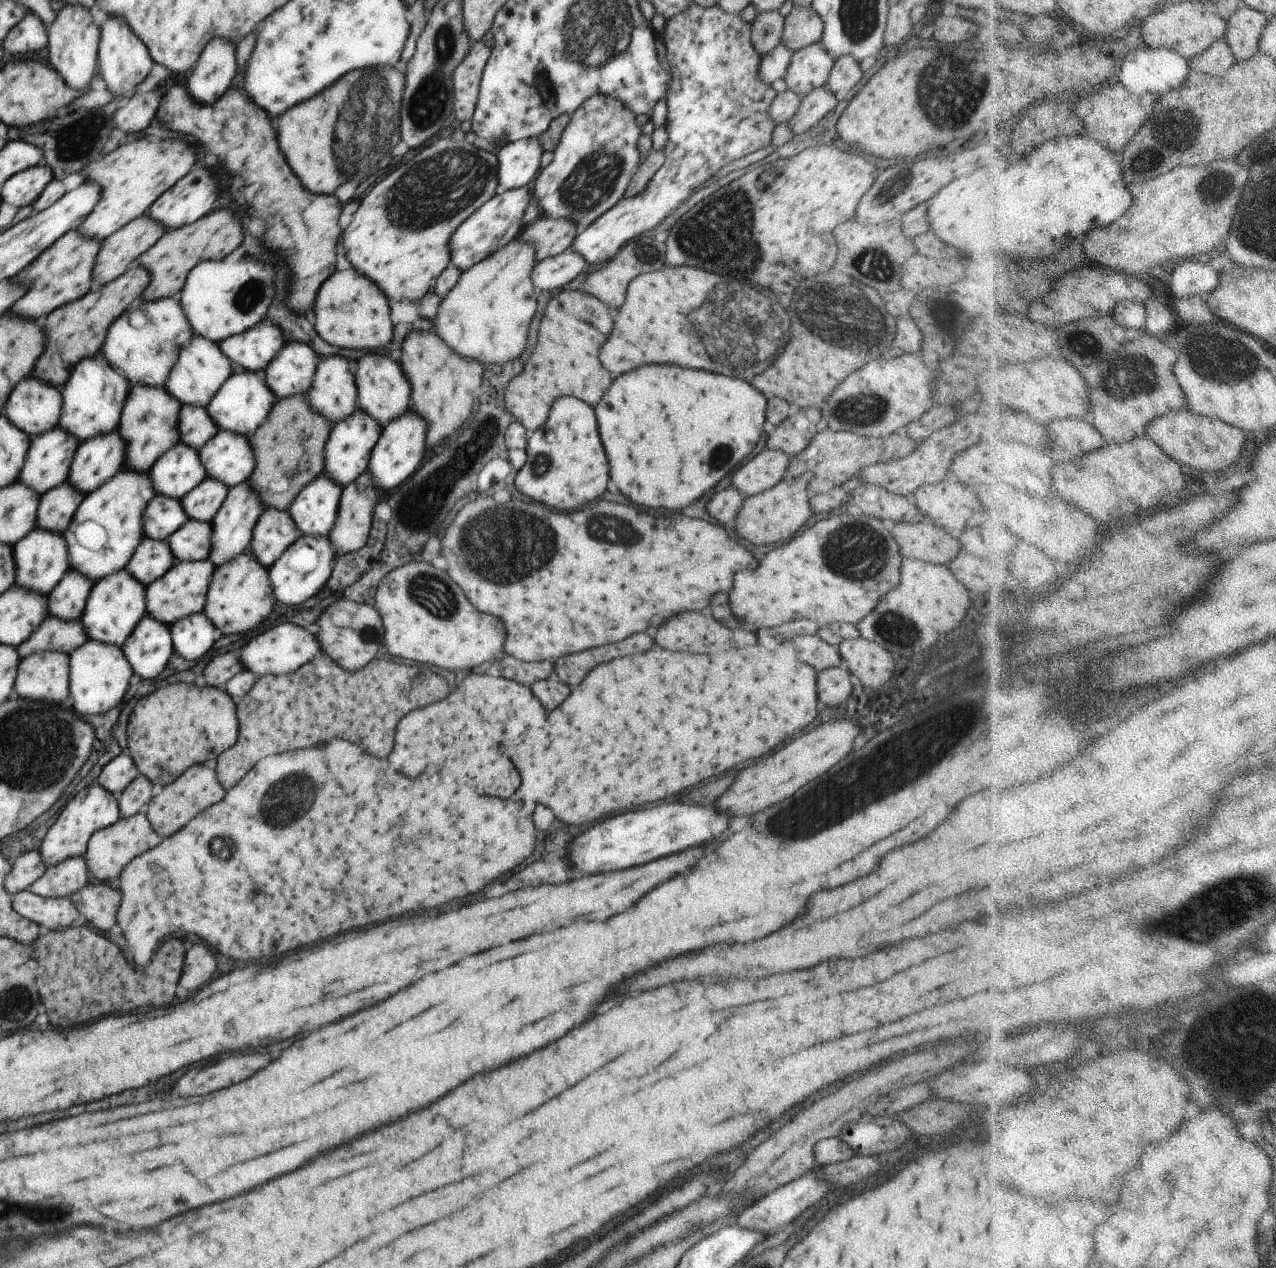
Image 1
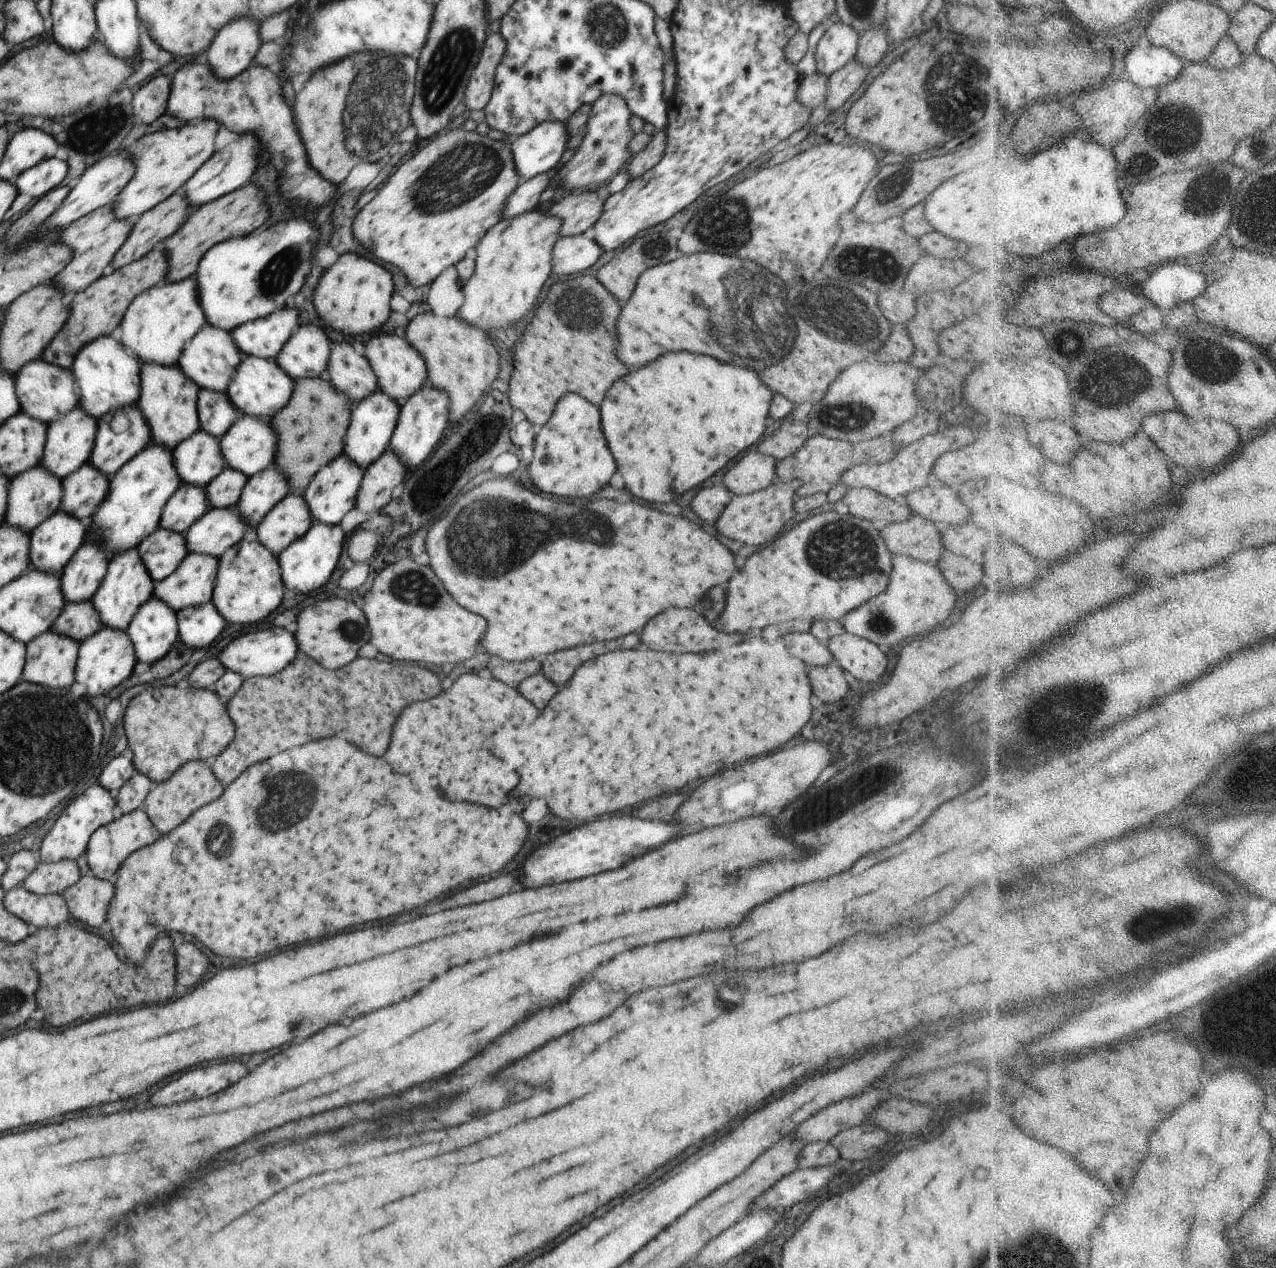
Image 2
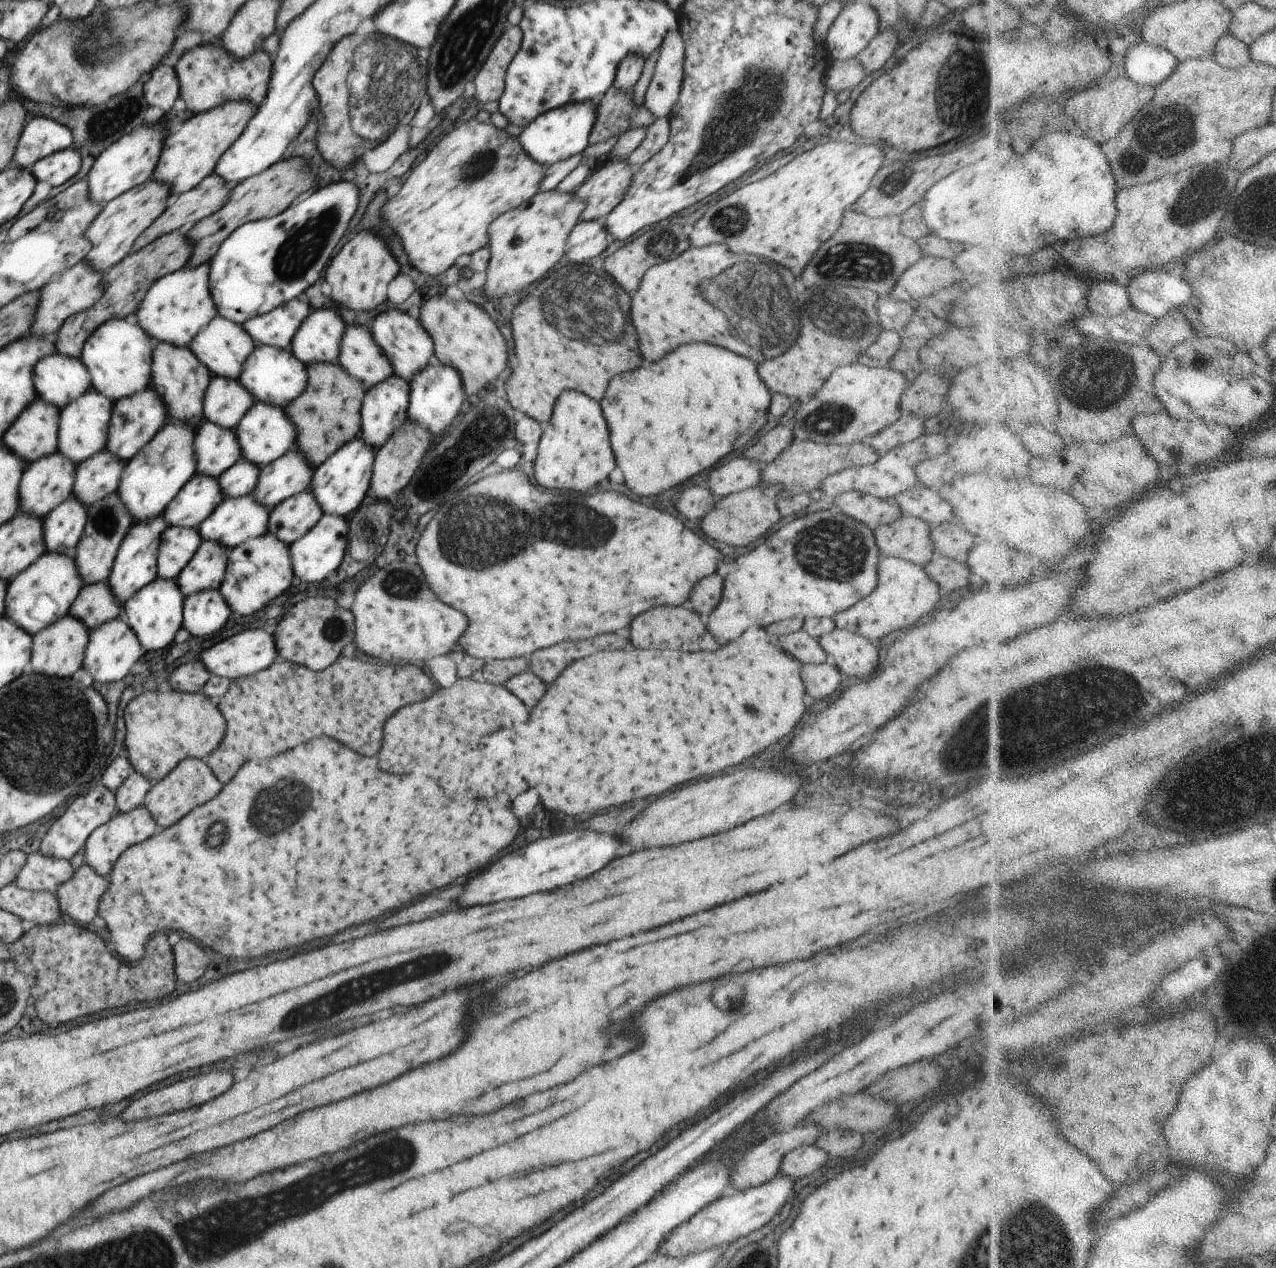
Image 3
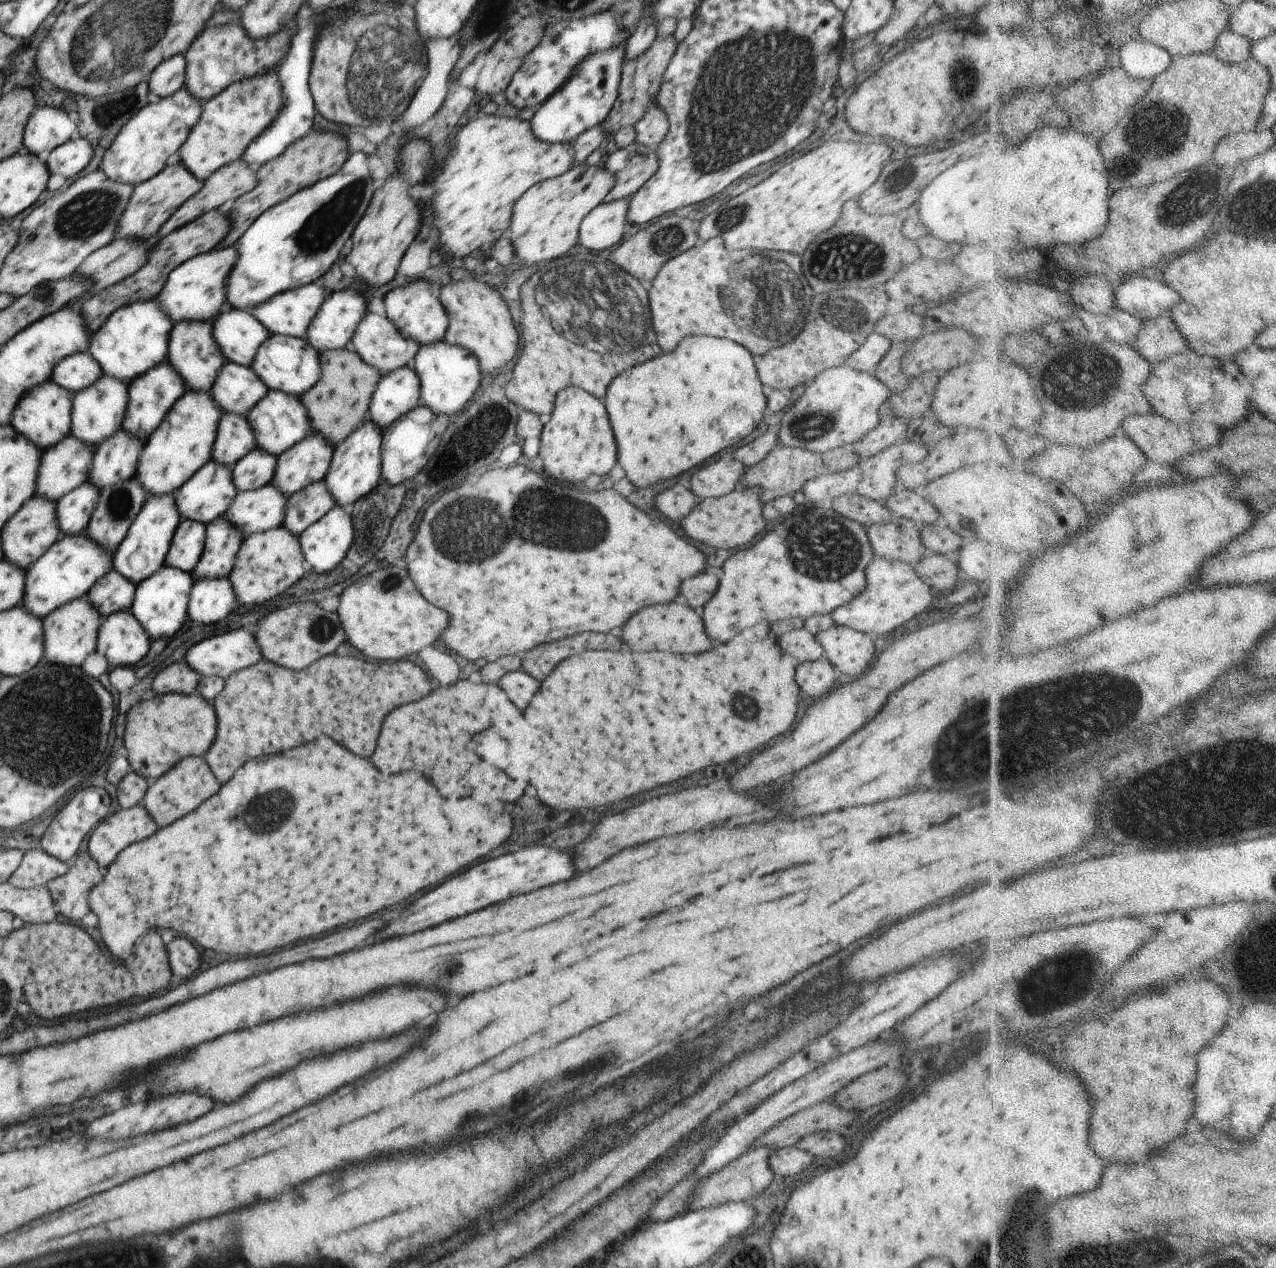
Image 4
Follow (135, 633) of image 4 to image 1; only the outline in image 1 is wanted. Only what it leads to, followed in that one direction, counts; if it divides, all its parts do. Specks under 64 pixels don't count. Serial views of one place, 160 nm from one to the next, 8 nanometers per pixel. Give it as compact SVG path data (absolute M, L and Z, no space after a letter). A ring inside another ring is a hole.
M88 639L69 656L69 696L74 704L71 708L74 708L82 718L86 718L118 706L122 696L128 690L132 692L128 683L132 674L132 667L121 647Z

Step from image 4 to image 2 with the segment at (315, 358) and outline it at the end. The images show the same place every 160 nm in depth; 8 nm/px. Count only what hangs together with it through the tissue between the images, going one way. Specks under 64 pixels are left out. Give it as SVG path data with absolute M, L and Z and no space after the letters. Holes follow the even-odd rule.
M252 355L243 357L236 369L234 378L228 385L226 394L231 403L238 407L240 414L257 416L262 420L271 420L280 409L288 404L296 381L281 369L276 360L258 358Z

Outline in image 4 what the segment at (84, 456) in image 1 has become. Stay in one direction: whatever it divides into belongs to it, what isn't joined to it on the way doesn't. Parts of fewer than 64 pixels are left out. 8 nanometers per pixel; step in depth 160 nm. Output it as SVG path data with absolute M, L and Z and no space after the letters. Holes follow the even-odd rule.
M165 360L162 364L147 370L142 376L136 377L130 382L127 414L121 428L132 433L139 440L146 440L164 420L174 402L188 391L189 386L185 383L182 375L168 360Z

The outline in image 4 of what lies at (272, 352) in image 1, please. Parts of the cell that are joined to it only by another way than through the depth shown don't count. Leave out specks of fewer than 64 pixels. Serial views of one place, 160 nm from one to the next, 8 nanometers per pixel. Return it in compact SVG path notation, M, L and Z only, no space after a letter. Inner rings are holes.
M315 283L300 285L297 289L287 290L272 296L271 299L252 308L251 313L274 335L286 335L302 337L307 335L309 324L319 313L320 307L330 296L325 286L318 286Z

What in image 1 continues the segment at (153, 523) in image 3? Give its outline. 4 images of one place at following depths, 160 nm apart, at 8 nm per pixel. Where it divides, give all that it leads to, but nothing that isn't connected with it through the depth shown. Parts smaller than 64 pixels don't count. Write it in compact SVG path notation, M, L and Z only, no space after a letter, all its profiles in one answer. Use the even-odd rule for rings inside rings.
M124 568L102 577L93 584L80 619L89 639L122 648L132 629L146 612L146 586Z

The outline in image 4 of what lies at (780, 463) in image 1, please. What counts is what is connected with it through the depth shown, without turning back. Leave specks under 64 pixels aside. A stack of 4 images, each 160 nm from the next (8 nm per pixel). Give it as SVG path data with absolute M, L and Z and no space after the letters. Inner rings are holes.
M724 452L722 458L704 464L702 468L698 468L698 472L692 476L690 480L690 488L696 496L700 498L718 498L732 492L740 487L740 480L745 472L746 467L739 460L728 458L728 454Z

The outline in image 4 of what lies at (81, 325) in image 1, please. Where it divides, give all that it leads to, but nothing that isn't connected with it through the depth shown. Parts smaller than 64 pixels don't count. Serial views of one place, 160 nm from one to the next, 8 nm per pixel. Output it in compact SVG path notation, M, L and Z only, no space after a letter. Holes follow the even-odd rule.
M212 209L158 240L156 246L152 246L149 259L140 270L127 276L123 281L96 291L90 298L81 302L81 313L88 321L89 329L96 332L120 307L136 301L156 299L164 288L170 272L184 264L189 258L216 249L230 231L231 218L227 213L220 214L218 209Z

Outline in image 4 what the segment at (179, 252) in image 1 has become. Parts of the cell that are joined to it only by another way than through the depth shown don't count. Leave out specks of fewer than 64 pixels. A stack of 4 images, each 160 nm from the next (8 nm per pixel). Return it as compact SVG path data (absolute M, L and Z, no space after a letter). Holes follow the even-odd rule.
M312 130L304 138L299 138L296 142L292 142L281 152L275 159L266 161L262 166L256 168L257 185L250 192L240 195L233 203L227 215L231 218L231 231L223 238L223 241L216 249L221 246L230 246L237 244L237 240L248 230L248 227L258 218L265 210L278 204L280 201L286 200L300 189L306 188L308 185L314 184L316 181L322 180L330 175L335 175L342 165L348 160L348 136L341 133L328 131Z

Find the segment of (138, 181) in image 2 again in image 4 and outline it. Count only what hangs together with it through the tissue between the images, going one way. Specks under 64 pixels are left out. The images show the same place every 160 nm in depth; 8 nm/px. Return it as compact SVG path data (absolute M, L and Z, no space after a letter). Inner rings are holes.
M274 69L229 84L219 95L203 103L199 121L180 149L180 162L198 180L205 181L221 166L240 159L248 145L257 139L282 108L282 85Z

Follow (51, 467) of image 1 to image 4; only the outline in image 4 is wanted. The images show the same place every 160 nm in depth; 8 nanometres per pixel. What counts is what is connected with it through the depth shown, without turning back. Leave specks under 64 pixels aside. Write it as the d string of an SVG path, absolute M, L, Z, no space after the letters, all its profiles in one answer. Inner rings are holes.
M102 374L94 384L75 393L71 412L70 434L88 443L94 452L111 434L121 428L127 414L129 386L130 382Z

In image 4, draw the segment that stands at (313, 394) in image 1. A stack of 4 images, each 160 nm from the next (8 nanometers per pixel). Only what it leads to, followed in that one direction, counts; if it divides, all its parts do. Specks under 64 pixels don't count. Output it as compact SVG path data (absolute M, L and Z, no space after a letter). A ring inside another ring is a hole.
M369 312L358 325L357 331L350 342L350 348L354 348L366 364L380 369L381 376L392 372L397 368L408 364L421 346L416 339L405 337L401 330L387 317Z

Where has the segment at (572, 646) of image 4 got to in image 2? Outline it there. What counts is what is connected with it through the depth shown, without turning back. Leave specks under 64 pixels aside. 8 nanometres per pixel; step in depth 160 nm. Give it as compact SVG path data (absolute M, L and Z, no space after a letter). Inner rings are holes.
M628 634L624 638L618 638L618 640L612 640L612 642L594 642L594 644L588 644L588 646L576 646L572 650L562 650L562 652L554 652L554 654L548 654L542 662L542 672L546 678L550 678L552 682L560 686L566 684L566 680L570 680L570 676L574 674L574 670L604 654L604 652L610 652L610 650L620 650L620 648L638 648L640 644L640 638L638 634Z

